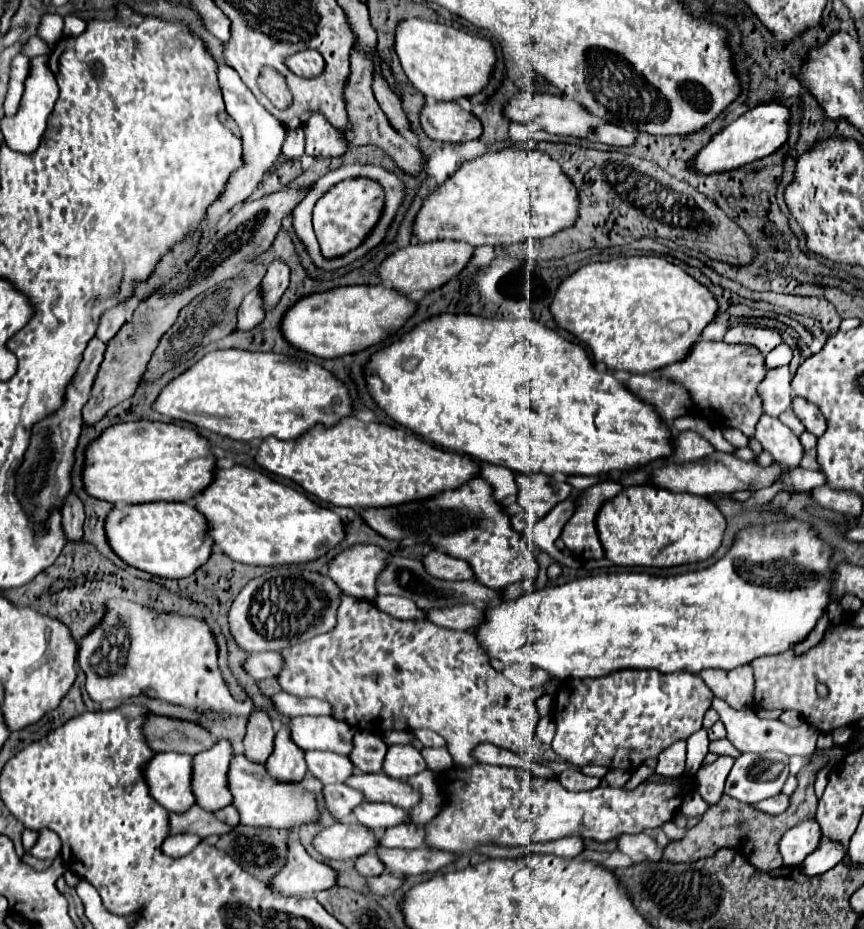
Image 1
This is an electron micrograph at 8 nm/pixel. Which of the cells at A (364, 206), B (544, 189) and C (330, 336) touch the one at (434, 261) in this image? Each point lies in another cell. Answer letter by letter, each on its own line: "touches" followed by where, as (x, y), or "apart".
A: apart
B: touches (441, 239)
C: touches (391, 288)

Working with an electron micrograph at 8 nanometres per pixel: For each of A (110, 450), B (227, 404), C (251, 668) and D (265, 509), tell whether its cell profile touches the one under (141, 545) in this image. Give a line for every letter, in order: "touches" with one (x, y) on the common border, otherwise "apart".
A: touches (151, 502)
B: apart
C: apart
D: touches (205, 521)

